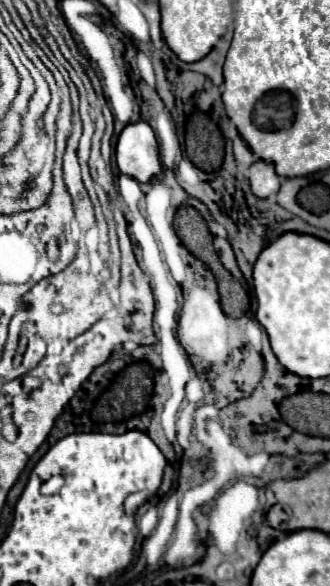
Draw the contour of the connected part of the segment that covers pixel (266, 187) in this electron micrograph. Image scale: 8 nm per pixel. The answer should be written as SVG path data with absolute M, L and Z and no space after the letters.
M262 160L254 162L250 168L250 190L256 198L270 198L280 190L280 176L274 172L272 164Z

